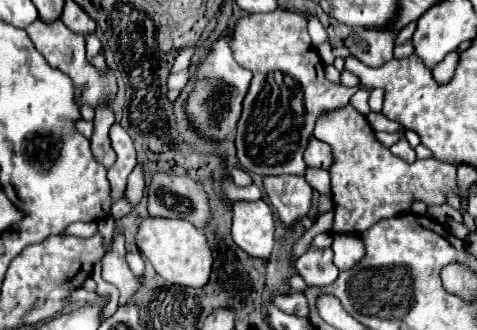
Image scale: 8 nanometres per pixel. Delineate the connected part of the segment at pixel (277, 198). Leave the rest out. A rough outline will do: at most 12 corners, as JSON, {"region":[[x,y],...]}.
{"region":[[302,175],[264,177],[280,221],[310,211],[312,187]]}

